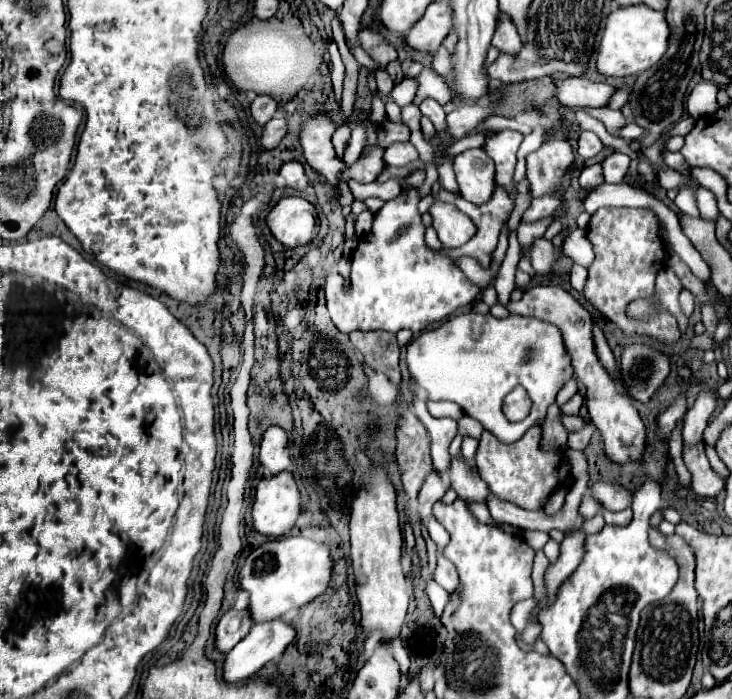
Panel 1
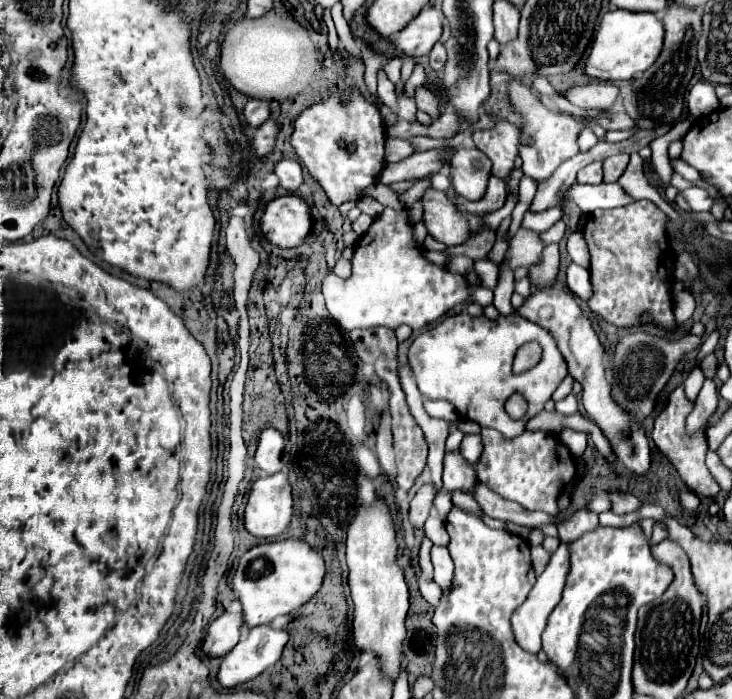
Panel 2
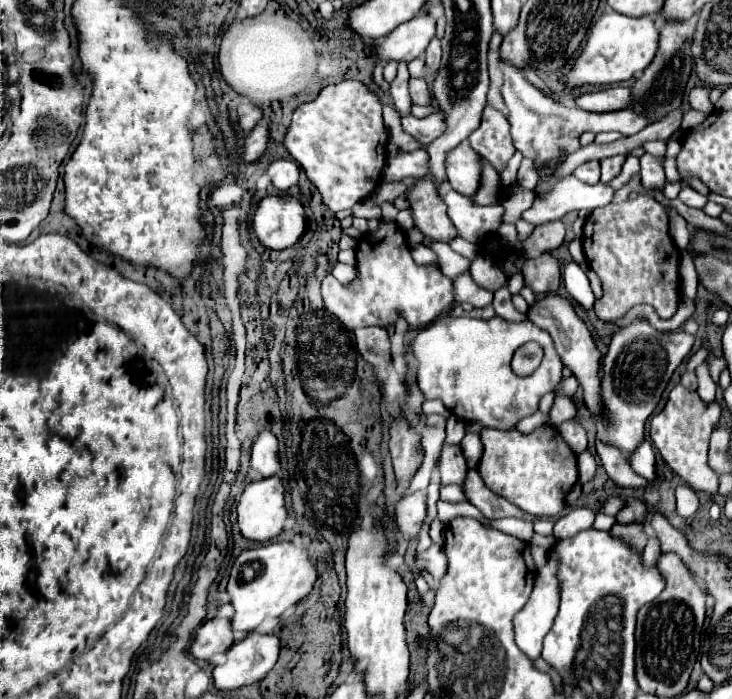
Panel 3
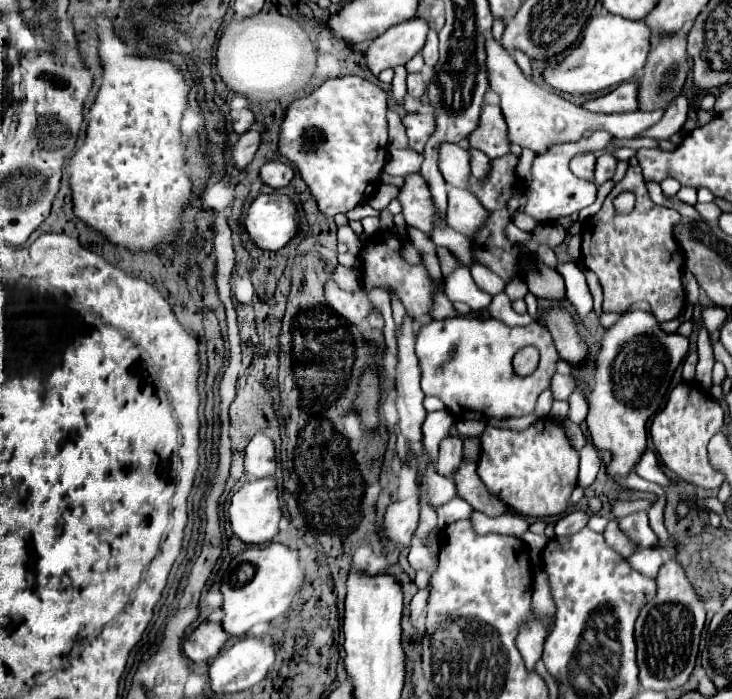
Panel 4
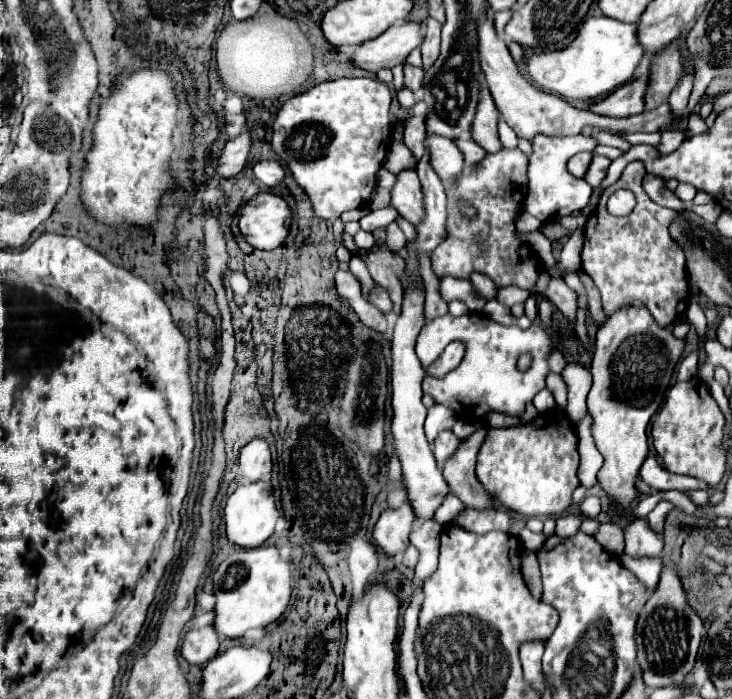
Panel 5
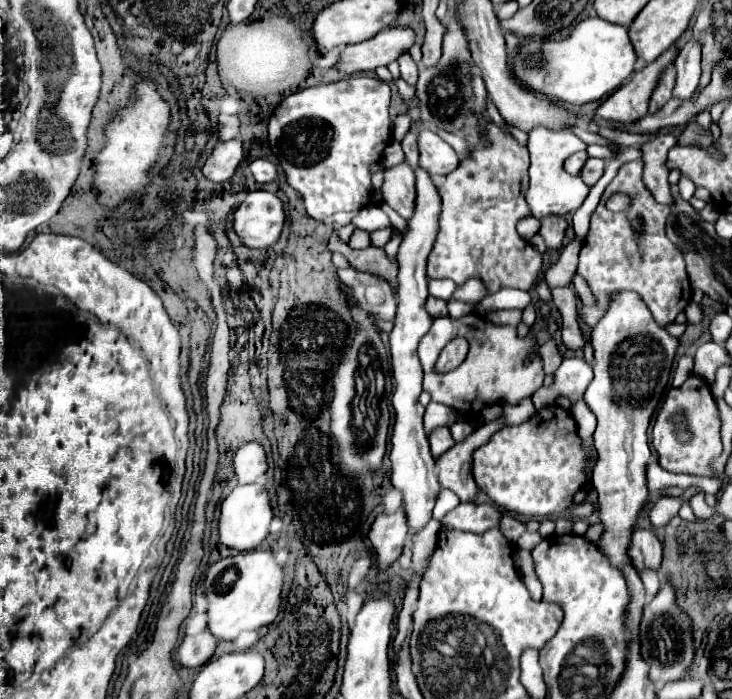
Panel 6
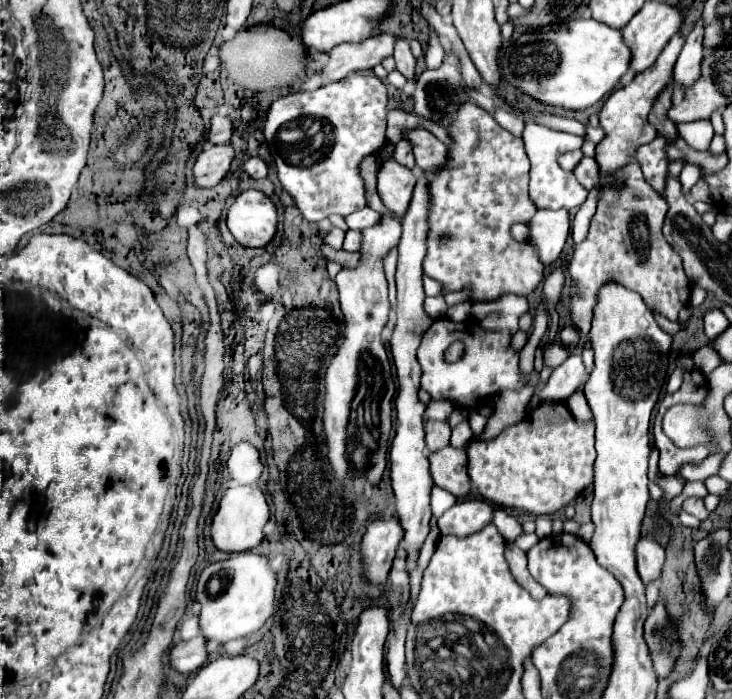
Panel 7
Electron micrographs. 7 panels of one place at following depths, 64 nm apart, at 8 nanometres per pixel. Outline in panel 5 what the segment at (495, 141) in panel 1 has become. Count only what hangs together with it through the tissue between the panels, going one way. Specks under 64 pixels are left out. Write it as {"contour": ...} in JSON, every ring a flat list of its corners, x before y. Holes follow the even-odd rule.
{"contour":[[484,84,480,92,480,104,476,110,476,118,472,124,472,138,486,152,500,152,502,148,502,142,498,138,498,120,500,120,500,112,488,92,488,86]]}

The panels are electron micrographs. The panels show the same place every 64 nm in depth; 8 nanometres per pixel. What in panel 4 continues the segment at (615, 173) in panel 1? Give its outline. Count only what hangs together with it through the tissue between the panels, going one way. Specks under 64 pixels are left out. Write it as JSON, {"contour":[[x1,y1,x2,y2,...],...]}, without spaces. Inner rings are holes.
{"contour":[[612,154,600,156,596,160,596,180,594,180,594,184,600,186,606,180,610,180,614,176,614,172,616,172,616,164,618,164,618,158,614,158]]}

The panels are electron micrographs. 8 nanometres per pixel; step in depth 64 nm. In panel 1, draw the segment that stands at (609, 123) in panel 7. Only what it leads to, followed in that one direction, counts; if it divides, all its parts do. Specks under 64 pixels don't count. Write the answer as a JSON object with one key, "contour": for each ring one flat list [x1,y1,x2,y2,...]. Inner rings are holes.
{"contour":[[552,72,550,78,556,84,556,96,562,106,588,106,588,108,600,108,608,104,614,86,590,82,586,78,568,76,564,72]]}

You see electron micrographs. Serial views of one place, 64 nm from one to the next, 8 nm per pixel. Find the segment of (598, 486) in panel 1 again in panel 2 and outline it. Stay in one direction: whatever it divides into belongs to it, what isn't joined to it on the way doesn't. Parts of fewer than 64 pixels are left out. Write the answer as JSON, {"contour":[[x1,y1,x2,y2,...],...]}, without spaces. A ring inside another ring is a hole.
{"contour":[[608,492,608,498,612,502,612,512,614,514,626,514,626,512,632,512,632,510,638,510,640,508,640,500,636,496,632,496,630,492]]}

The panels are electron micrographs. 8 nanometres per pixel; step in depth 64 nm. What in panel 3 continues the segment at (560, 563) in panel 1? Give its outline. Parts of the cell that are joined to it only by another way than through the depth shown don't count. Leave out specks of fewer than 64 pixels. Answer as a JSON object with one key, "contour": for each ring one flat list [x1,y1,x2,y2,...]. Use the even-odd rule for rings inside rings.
{"contour":[[550,556,548,564,538,572,532,594,524,608,514,616,514,634,516,634,516,644,518,648,532,660,536,660,542,652,542,640,546,632,552,628,554,616,558,612,558,602,560,602,560,582,556,580,556,556]]}

